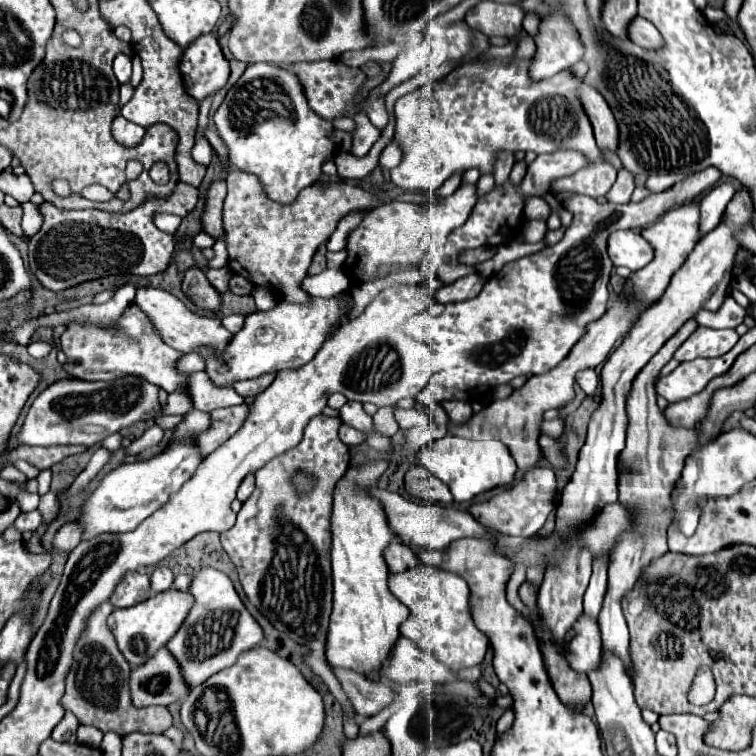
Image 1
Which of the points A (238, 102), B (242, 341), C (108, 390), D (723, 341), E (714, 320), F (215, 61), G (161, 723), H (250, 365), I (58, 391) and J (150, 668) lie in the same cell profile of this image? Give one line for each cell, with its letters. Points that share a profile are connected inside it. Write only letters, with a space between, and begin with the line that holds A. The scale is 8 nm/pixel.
A
B H
C I
D
E
F
G
J

